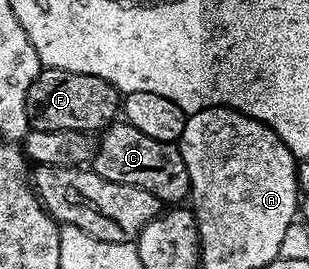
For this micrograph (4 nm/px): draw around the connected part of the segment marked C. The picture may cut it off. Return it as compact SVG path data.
M125 122L109 124L97 137L92 170L100 178L108 178L108 182L140 186L140 190L148 190L148 194L152 194L166 206L177 205L190 196L188 166L184 166L182 151L177 143L156 142L156 138L140 134L136 126Z

